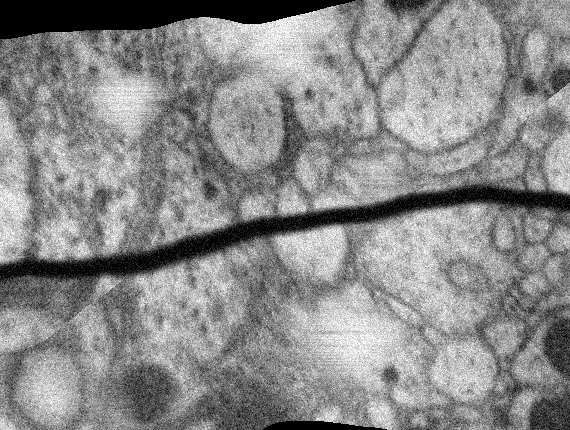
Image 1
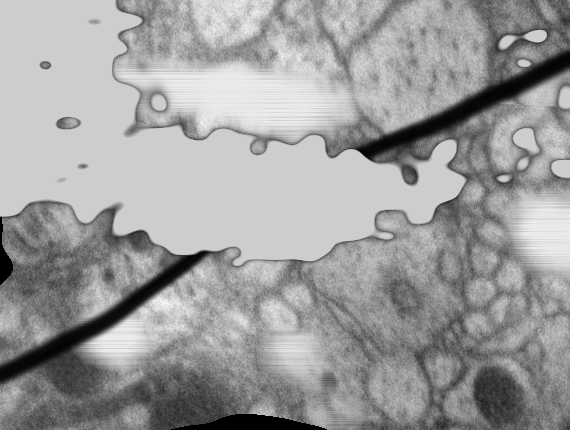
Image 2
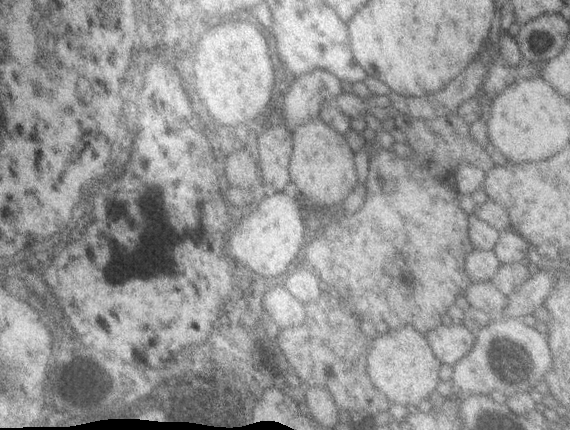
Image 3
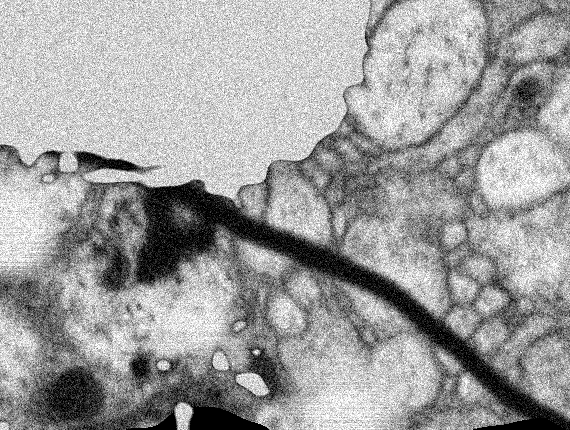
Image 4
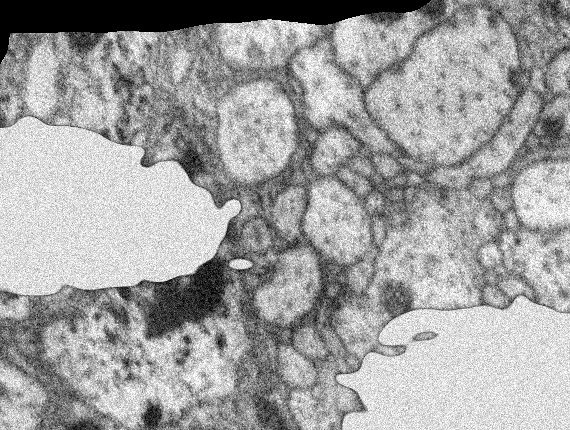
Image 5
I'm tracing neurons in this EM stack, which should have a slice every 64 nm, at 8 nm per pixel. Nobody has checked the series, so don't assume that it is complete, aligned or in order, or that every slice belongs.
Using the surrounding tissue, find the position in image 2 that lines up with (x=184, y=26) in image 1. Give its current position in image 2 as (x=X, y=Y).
(x=177, y=1)

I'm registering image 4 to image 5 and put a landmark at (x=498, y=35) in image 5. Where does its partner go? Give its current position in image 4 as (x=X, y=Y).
(x=467, y=2)

